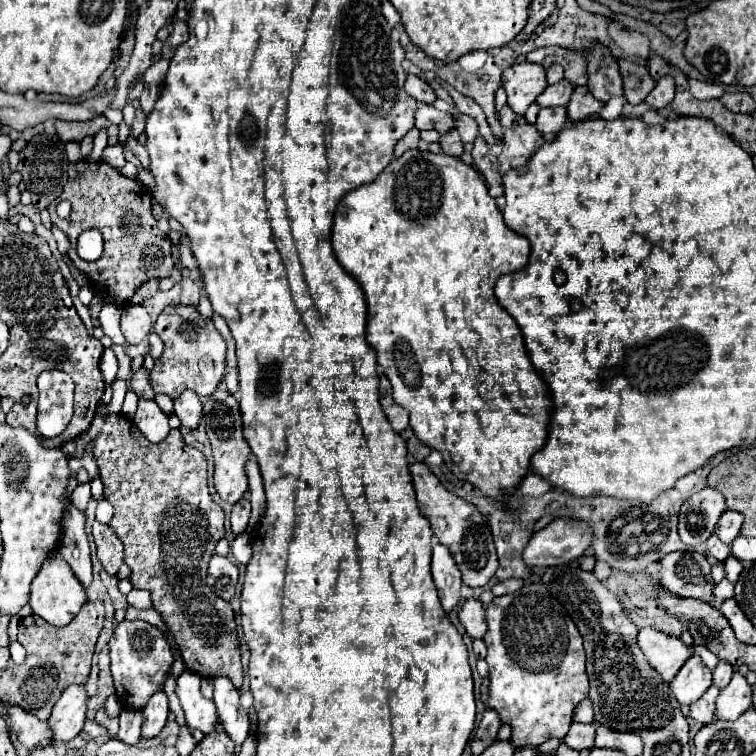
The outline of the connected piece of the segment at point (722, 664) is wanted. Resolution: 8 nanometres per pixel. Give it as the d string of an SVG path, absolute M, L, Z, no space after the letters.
M719 661L719 665L713 669L713 685L717 687L727 687L733 675L733 667L727 661Z

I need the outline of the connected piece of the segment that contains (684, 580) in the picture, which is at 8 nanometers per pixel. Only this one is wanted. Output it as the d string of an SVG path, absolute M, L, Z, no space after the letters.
M673 551L661 561L659 585L679 597L697 597L701 601L711 601L711 565L701 553L693 551Z

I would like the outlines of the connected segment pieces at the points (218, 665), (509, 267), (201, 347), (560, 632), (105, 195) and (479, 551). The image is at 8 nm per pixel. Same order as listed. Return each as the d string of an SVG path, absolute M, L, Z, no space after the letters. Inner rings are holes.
M113 413L107 417L105 425L103 425L103 431L97 435L97 439L93 441L93 457L95 457L95 463L99 467L99 477L105 485L105 499L115 507L115 517L111 519L111 529L117 533L117 537L123 541L125 545L125 563L131 567L131 583L135 589L147 589L151 593L151 599L153 599L153 607L161 613L163 617L163 623L167 625L167 629L171 631L177 647L179 647L179 653L185 661L185 667L189 671L193 671L193 665L199 665L199 673L201 675L225 675L233 681L233 685L239 689L241 687L241 681L243 681L243 667L241 667L241 651L239 651L239 641L237 641L237 629L235 629L235 615L233 615L233 609L227 601L219 599L207 585L207 565L209 565L209 559L213 557L215 553L215 545L217 541L225 535L225 529L223 529L223 509L213 501L211 493L209 493L209 485L207 485L207 461L205 461L205 455L201 451L197 451L195 447L189 447L179 429L171 429L167 439L163 443L151 443L151 441L145 441L143 433L133 425L131 419L127 419L125 415L121 413Z
M409 149L401 157L393 159L391 165L387 165L381 175L367 183L361 185L353 191L349 191L337 205L335 219L333 219L333 231L331 231L331 243L333 243L333 253L341 267L361 285L367 301L367 341L369 345L377 351L377 363L383 367L387 379L393 385L393 399L397 405L405 407L411 417L411 427L415 435L427 445L437 451L441 451L443 461L447 467L459 477L461 481L469 481L477 489L481 489L483 495L487 497L497 497L501 493L511 493L517 489L517 483L521 477L525 477L529 459L533 453L541 449L541 445L547 439L547 421L549 421L549 409L551 409L551 399L545 381L539 377L539 373L533 369L529 355L523 345L523 335L513 321L513 317L499 305L499 301L493 295L495 281L499 275L517 271L527 265L529 261L529 241L527 237L513 233L505 221L503 215L497 207L497 201L489 195L487 183L483 175L473 167L467 165L463 159L445 155L445 153L429 153L421 149Z
M167 305L155 321L155 331L165 343L165 351L159 359L155 359L155 367L151 369L151 387L155 393L165 393L171 399L179 397L185 389L207 397L213 393L225 373L225 339L215 329L213 321L203 319L195 309L185 309L189 307Z
M537 583L523 585L515 595L495 597L487 609L487 625L489 631L483 637L487 645L489 663L489 701L487 707L495 709L501 717L501 723L509 723L513 727L509 743L515 749L533 747L537 749L549 737L563 739L573 721L573 711L589 695L589 677L585 671L585 649L579 629L575 627L569 613L563 605Z
M79 161L69 165L69 181L63 189L63 199L71 203L71 215L61 219L55 213L57 203L49 205L53 223L69 235L71 249L69 257L79 271L89 275L95 285L105 285L103 291L107 297L117 303L127 303L133 297L135 287L149 279L171 277L175 263L171 259L171 241L161 235L157 221L151 215L151 193L137 179L121 175L107 163L87 163ZM87 229L99 229L105 239L105 251L97 261L85 261L75 253L77 237Z
M415 461L409 465L409 471L413 477L419 509L429 519L435 537L451 551L457 567L461 569L463 583L469 587L487 585L497 571L497 553L495 553L495 543L487 519L479 513L475 505L471 505L469 501L461 499L455 493L449 493L439 481L439 477L431 473L425 463Z

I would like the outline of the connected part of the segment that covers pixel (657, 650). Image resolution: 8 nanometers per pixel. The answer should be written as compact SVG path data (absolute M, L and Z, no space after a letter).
M641 629L637 643L649 665L661 673L663 681L671 681L683 663L693 655L693 647L685 645L679 637L669 637L655 629Z

